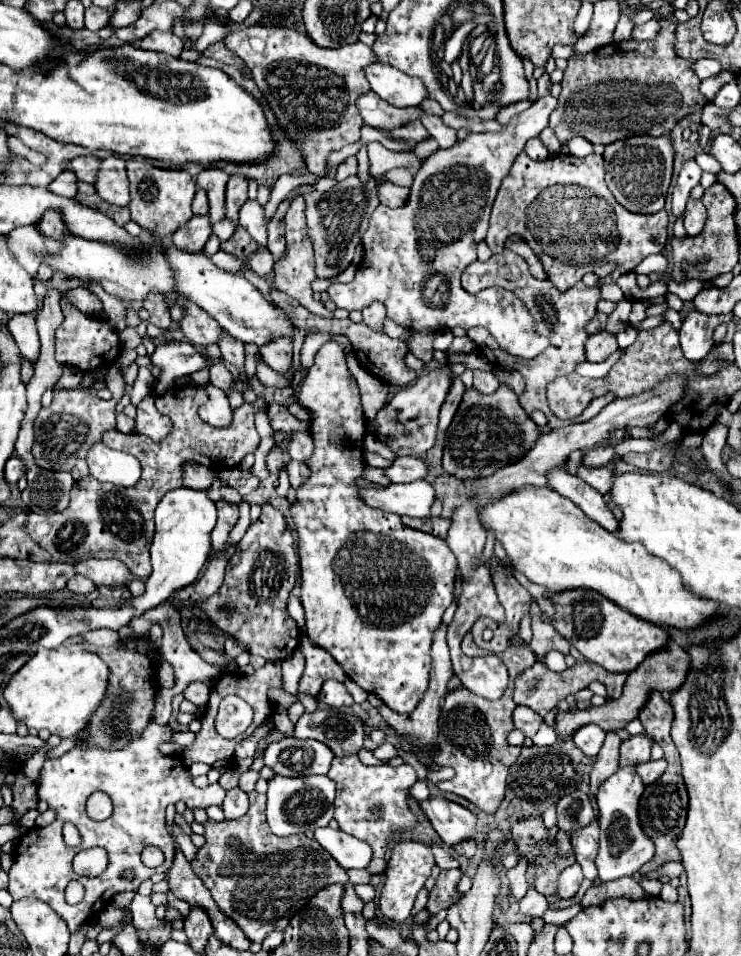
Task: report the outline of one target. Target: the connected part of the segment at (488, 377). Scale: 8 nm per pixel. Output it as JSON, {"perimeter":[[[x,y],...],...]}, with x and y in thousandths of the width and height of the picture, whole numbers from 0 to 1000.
{"perimeter":[[[641,386],[638,390],[641,390],[641,399],[638,399],[638,405],[641,407],[646,407],[655,413],[671,409],[673,399],[671,399],[671,394],[663,388],[646,388],[646,386]]]}

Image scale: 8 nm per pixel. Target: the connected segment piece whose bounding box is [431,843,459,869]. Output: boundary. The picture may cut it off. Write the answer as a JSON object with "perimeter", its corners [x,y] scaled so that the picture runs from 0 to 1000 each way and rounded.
{"perimeter":[[[590,882],[582,884],[584,888],[584,896],[587,896],[587,903],[595,907],[595,909],[611,909],[611,907],[619,907],[619,901],[601,888],[595,888]]]}

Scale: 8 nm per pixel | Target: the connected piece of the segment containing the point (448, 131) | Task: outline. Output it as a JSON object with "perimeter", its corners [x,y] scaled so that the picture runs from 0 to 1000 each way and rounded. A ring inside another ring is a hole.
{"perimeter":[[[571,118],[571,120],[568,120],[568,129],[571,129],[571,131],[574,131],[574,135],[579,137],[579,141],[592,150],[592,154],[595,154],[595,156],[609,154],[609,152],[617,147],[614,135],[609,135],[609,133],[603,133],[603,131],[598,131],[598,127],[595,127],[592,122]]]}

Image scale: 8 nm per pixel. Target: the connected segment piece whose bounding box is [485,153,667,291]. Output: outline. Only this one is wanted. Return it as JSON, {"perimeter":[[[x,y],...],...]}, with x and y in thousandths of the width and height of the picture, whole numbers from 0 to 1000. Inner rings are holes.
{"perimeter":[[[700,160],[673,196],[655,252],[663,263],[673,263],[673,248],[687,248],[687,246],[706,248],[719,260],[719,265],[730,271],[738,292],[746,294],[746,298],[754,304],[765,304],[779,294],[784,294],[789,286],[816,275],[830,275],[830,283],[816,290],[816,296],[830,296],[841,286],[854,283],[873,267],[889,265],[900,252],[900,223],[897,219],[881,225],[841,221],[841,217],[830,210],[830,206],[819,198],[816,168],[811,162],[798,160],[789,166],[773,162],[749,162],[727,171],[714,166],[709,160]]]}

